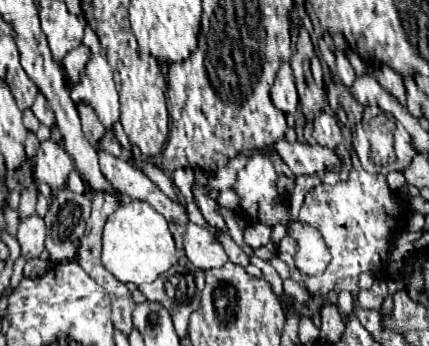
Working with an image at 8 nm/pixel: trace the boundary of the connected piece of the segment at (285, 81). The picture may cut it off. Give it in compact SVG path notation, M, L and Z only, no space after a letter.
M284 62L278 70L278 76L270 88L270 98L276 108L280 108L284 114L296 112L299 105L299 96L296 94L296 84L292 76L292 68L288 62Z

